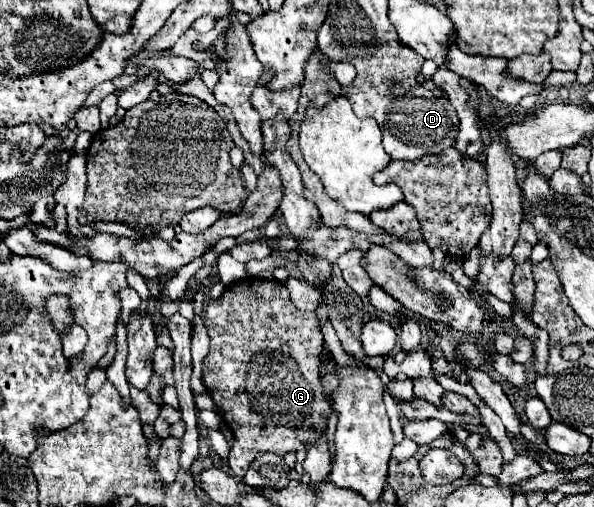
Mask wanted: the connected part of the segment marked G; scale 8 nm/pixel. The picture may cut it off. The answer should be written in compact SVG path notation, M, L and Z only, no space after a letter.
M244 278L226 286L222 296L208 304L204 326L210 336L210 352L202 364L202 380L214 400L216 412L234 436L234 448L228 458L232 474L244 478L258 454L272 452L284 456L312 442L310 434L314 434L314 426L322 430L322 422L328 422L328 414L332 412L332 408L322 402L322 386L318 382L318 354L322 354L324 340L316 314L298 310L282 282Z

